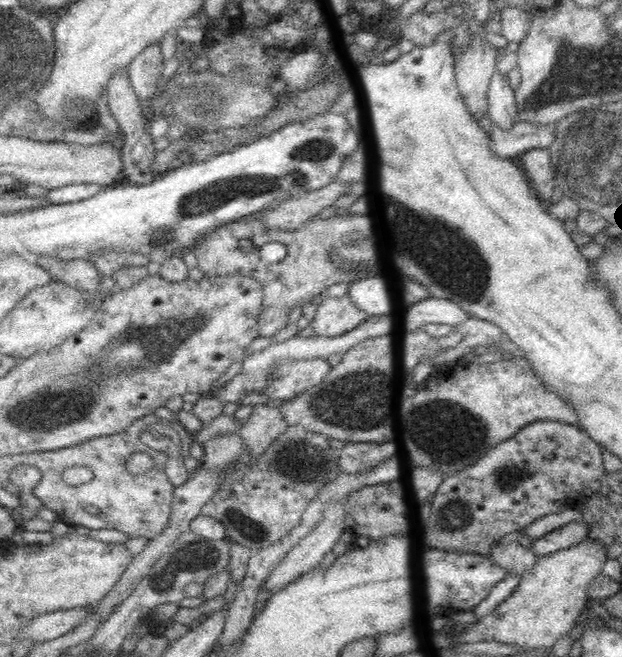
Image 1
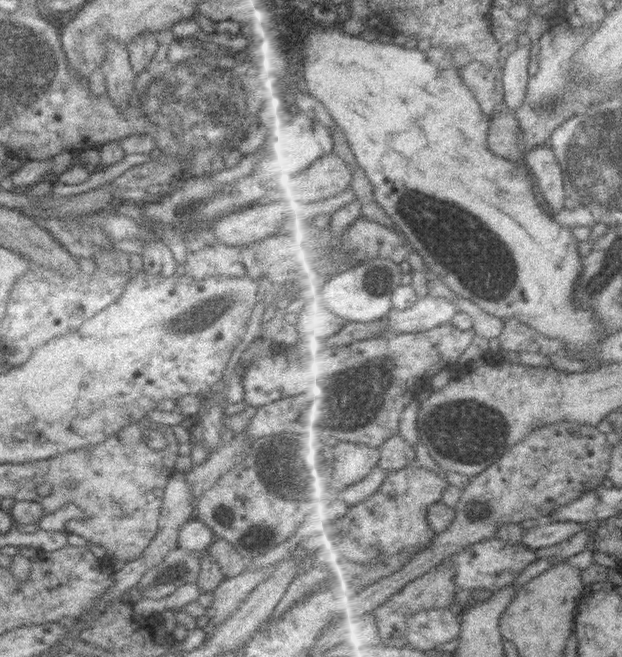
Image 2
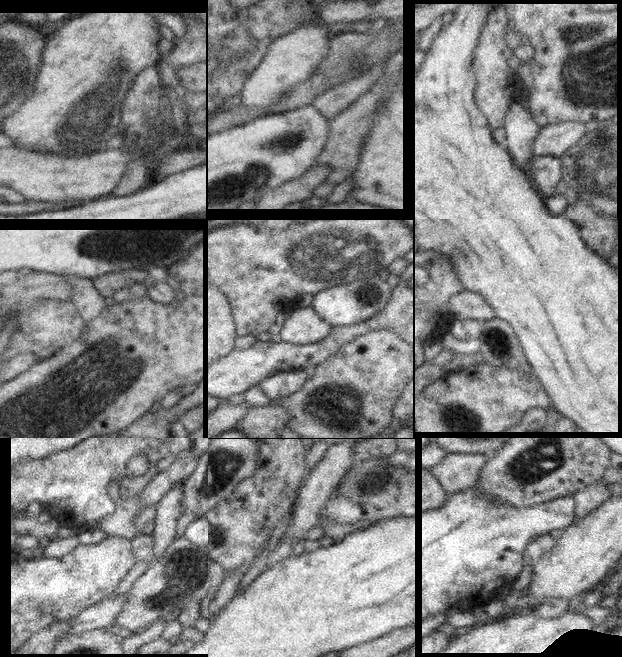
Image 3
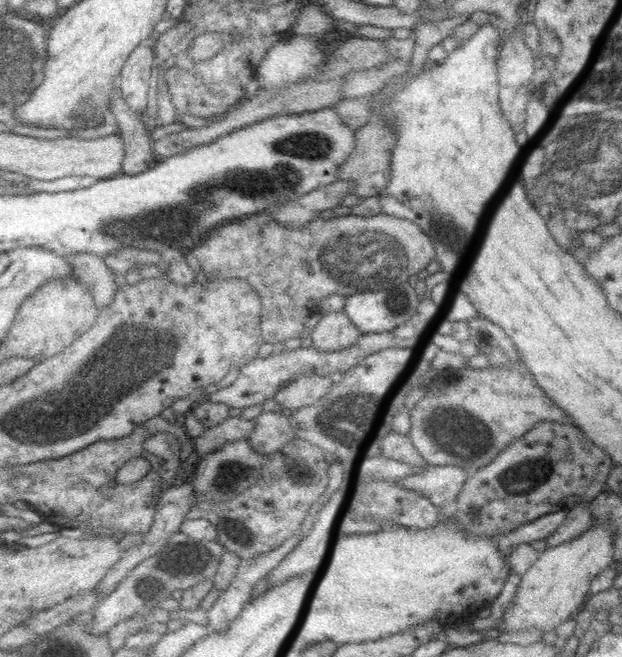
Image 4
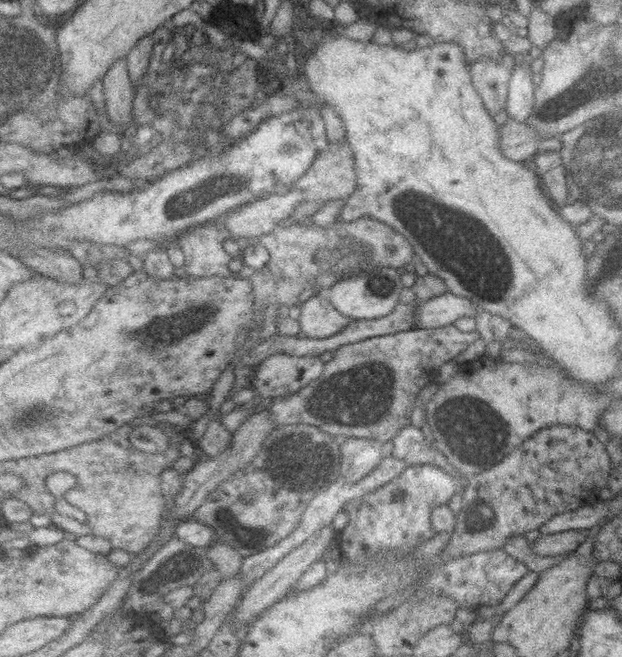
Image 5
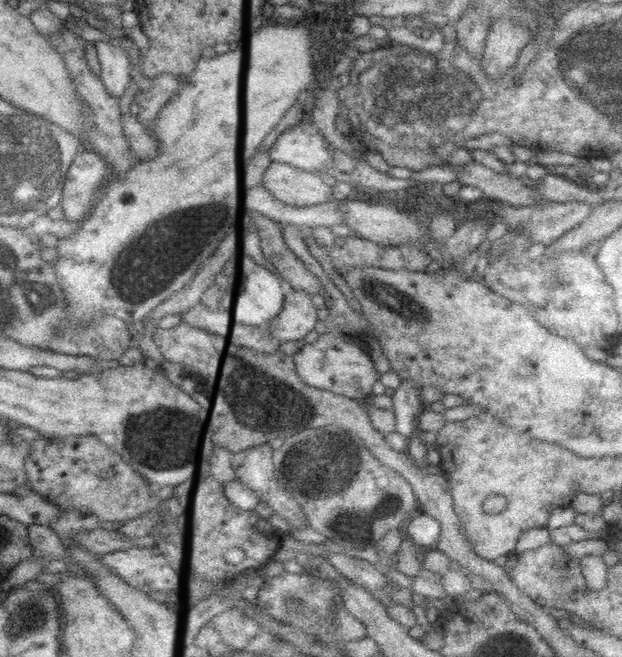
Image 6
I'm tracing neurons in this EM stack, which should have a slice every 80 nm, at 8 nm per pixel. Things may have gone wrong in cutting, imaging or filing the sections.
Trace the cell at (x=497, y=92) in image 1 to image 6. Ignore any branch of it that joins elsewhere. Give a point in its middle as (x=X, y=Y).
(x=114, y=60)

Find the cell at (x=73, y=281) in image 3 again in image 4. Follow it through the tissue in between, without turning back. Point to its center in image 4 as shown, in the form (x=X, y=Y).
(x=94, y=271)

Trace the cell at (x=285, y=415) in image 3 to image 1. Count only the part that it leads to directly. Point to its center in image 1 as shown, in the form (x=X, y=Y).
(x=266, y=425)

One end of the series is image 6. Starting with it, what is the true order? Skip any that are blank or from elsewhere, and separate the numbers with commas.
6, 2, 5, 1, 4, 3

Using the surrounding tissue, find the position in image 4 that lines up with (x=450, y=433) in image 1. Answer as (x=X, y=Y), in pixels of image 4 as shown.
(x=464, y=438)

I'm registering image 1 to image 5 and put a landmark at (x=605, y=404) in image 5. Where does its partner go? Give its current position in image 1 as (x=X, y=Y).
(x=596, y=404)

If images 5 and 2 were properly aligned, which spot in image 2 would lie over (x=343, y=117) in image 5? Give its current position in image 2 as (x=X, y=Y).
(x=346, y=120)

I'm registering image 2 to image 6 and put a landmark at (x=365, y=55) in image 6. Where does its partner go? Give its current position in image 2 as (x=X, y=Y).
(x=246, y=60)

